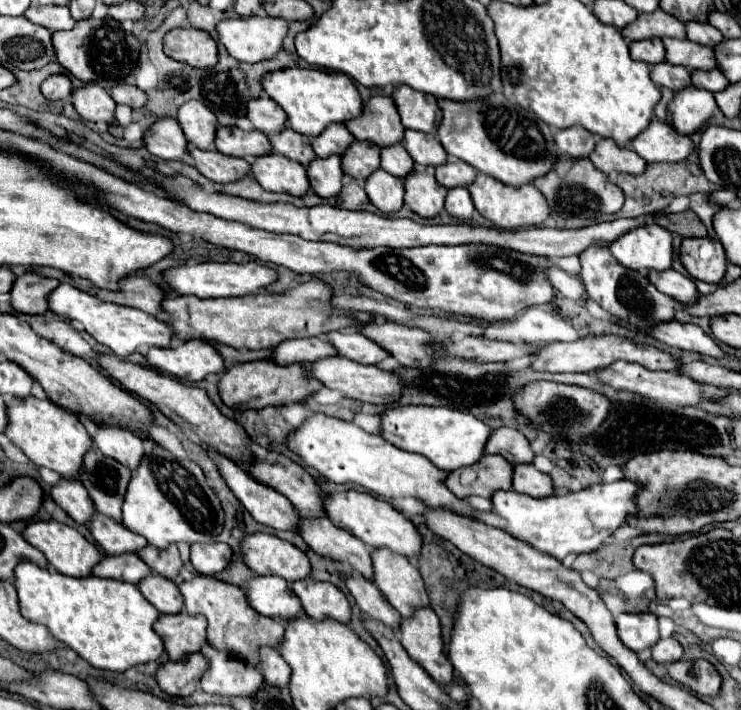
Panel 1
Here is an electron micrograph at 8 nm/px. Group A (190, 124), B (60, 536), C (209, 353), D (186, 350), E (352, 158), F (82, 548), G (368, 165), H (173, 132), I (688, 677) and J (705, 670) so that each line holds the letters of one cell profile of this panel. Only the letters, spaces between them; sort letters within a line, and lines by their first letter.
A
B F
C D
E G
H
I J

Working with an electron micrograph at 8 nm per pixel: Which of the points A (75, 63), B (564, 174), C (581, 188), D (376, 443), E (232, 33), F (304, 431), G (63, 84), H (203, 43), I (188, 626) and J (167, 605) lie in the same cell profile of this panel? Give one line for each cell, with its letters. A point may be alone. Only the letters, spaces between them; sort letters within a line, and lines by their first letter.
A
B C
D F
E
G
H
I
J

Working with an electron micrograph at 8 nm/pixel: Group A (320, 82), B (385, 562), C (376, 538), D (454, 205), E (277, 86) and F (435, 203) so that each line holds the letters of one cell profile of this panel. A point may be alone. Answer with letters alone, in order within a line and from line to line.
A E
B
C
D
F

